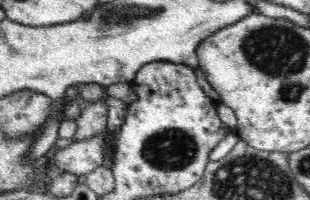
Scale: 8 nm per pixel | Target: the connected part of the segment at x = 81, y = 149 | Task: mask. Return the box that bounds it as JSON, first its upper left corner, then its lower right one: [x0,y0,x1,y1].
[56,133,107,179]

